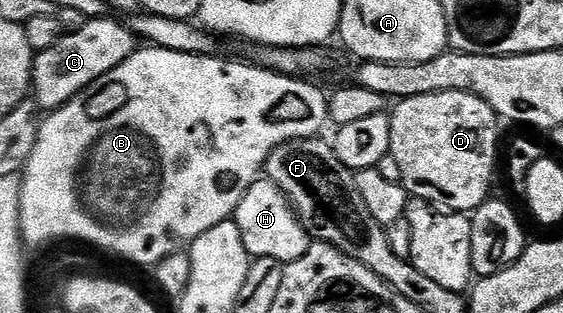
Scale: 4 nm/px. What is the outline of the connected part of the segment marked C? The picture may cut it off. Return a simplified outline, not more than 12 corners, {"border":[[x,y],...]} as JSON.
{"border":[[91,18],[38,53],[31,92],[65,106],[137,50],[126,23]]}

